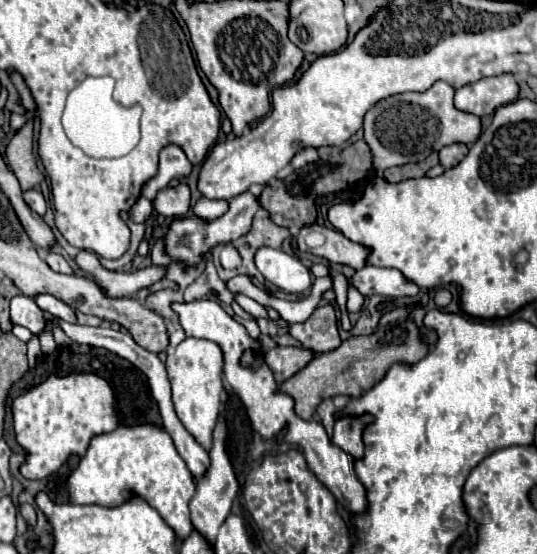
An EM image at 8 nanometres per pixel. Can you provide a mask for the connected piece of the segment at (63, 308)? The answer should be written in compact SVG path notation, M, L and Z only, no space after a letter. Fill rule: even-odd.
M36 294L34 300L36 300L36 304L38 304L44 312L50 312L50 314L58 316L58 318L64 320L64 322L76 322L74 310L72 310L66 302L58 300L56 296L52 296L52 294Z

